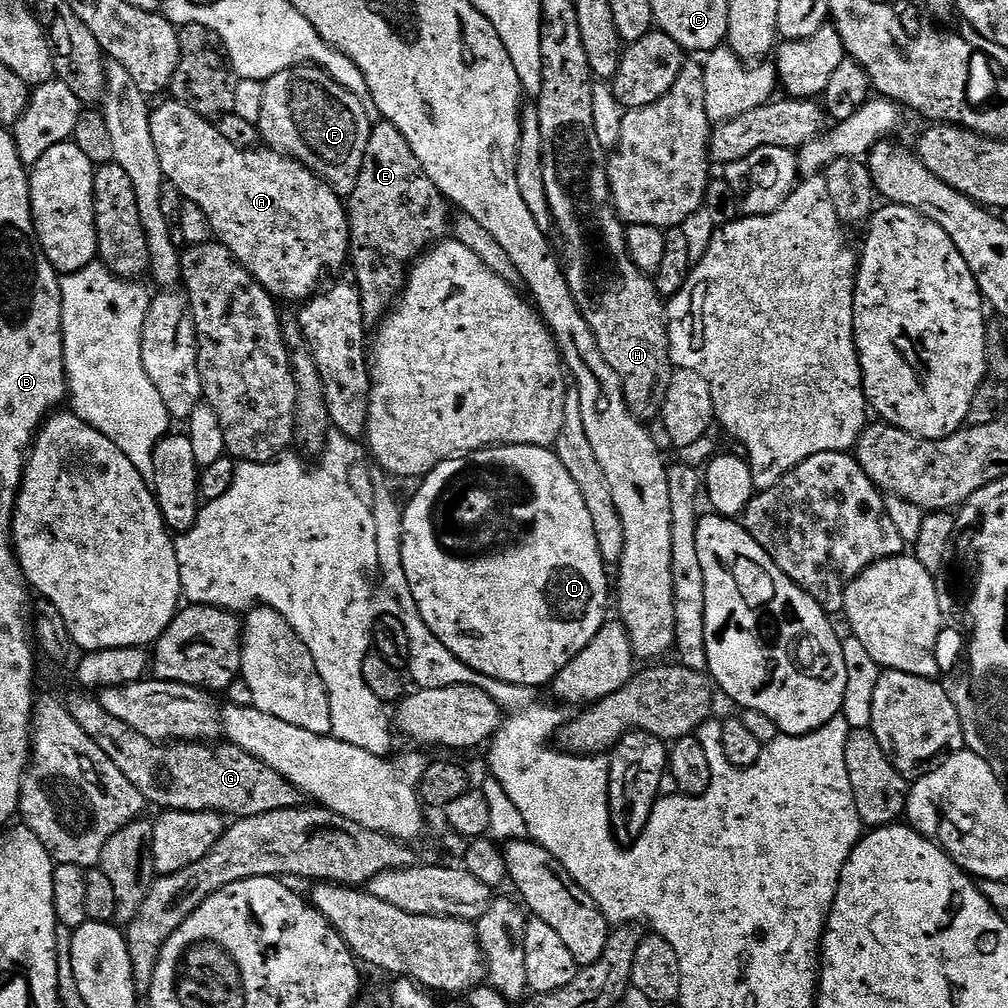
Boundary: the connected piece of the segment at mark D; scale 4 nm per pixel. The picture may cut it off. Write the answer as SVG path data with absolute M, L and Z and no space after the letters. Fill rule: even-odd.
M505 444L496 448L496 502L484 502L478 494L478 476L470 476L470 484L466 480L466 454L455 456L452 460L442 462L433 472L419 481L420 489L412 496L412 501L402 508L404 533L402 534L402 566L406 570L406 582L410 586L412 601L422 614L426 626L470 670L482 674L486 678L494 678L498 682L513 684L519 688L537 690L551 685L558 673L586 646L590 646L598 630L606 622L604 616L610 608L610 576L602 554L598 554L598 538L594 538L594 521L590 518L590 510L586 510L586 502L578 491L574 478L570 478L570 470L562 466L552 448L538 446L514 446ZM498 486L504 488L502 500L498 500Z

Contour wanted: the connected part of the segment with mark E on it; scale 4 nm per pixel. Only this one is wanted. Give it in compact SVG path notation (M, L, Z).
M376 122L364 151L358 186L347 197L346 207L350 266L356 270L354 283L362 298L364 323L376 326L403 293L410 265L449 235L450 205L421 172L414 150L399 130L387 122Z

